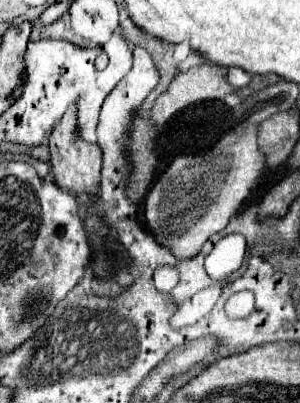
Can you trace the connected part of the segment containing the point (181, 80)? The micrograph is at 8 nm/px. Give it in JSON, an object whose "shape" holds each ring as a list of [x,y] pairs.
{"shape":[[[213,62],[193,66],[173,78],[169,90],[157,98],[151,118],[157,122],[157,126],[163,126],[179,110],[197,102],[225,98],[233,90],[235,88],[227,82],[225,66],[217,66]]]}

